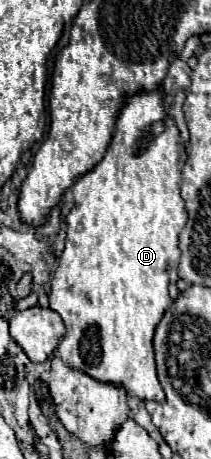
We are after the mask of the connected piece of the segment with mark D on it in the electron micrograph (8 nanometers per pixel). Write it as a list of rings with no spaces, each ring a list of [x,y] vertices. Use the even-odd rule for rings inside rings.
[[[157,88],[151,92],[129,94],[119,110],[115,134],[103,160],[73,184],[75,208],[67,216],[65,250],[59,256],[57,270],[51,280],[49,306],[65,322],[65,336],[57,348],[63,362],[101,382],[123,384],[129,396],[137,396],[141,400],[165,400],[155,372],[153,332],[171,304],[167,292],[167,264],[178,262],[181,254],[179,232],[187,222],[185,200],[179,194],[181,168],[185,160],[185,144],[165,104],[165,90]],[[155,122],[163,122],[165,126],[157,136],[147,130]]]

